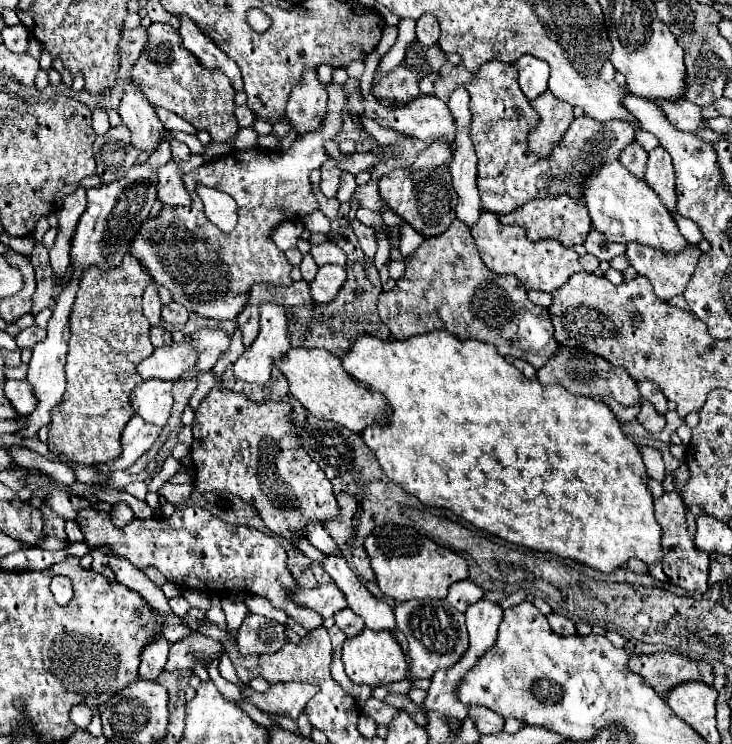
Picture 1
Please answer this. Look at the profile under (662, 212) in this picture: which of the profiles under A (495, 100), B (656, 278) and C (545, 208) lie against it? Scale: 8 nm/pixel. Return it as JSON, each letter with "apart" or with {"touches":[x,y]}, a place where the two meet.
{"A":{"touches":[591,172]},"B":{"touches":[658,248]},"C":{"touches":[587,211]}}

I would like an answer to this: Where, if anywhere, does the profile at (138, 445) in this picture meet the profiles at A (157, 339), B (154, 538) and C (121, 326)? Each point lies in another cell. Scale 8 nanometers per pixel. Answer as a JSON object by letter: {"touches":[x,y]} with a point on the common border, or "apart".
{"A":"apart","B":"apart","C":{"touches":[119,445]}}

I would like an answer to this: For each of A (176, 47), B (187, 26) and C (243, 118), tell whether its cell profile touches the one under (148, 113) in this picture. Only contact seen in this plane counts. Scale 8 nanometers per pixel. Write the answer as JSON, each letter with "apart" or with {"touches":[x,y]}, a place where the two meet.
{"A":{"touches":[143,92]},"B":"apart","C":"apart"}

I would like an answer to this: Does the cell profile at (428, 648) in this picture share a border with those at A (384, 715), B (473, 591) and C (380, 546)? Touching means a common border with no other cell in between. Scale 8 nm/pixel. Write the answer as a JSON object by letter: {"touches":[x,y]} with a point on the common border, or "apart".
{"A":{"touches":[378,698]},"B":{"touches":[453,606]},"C":{"touches":[421,599]}}

